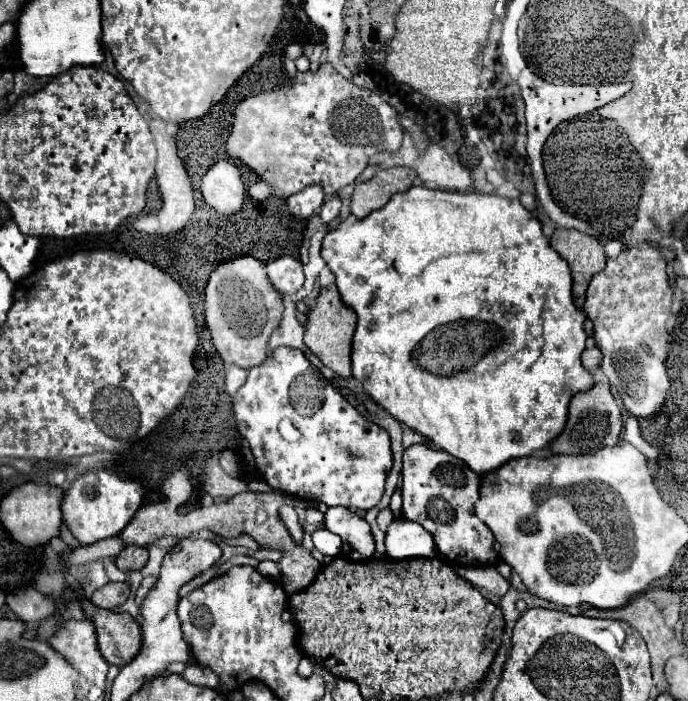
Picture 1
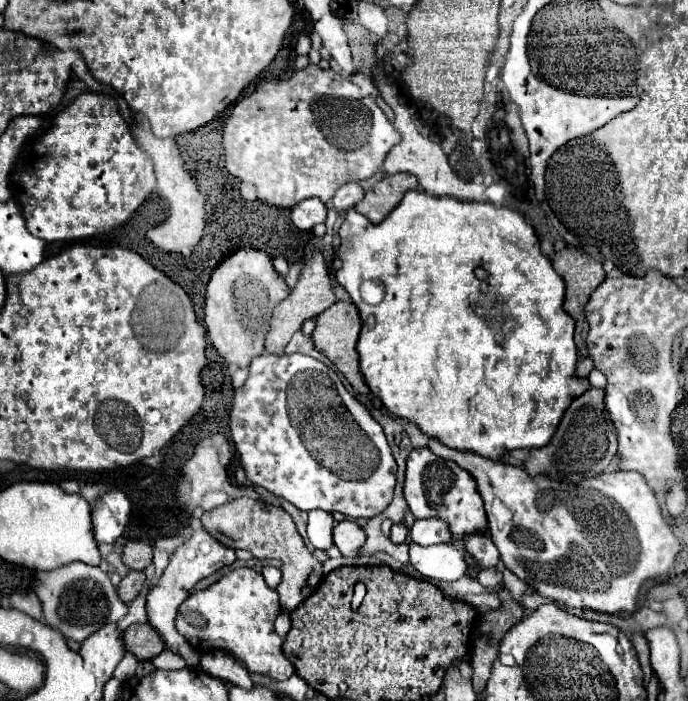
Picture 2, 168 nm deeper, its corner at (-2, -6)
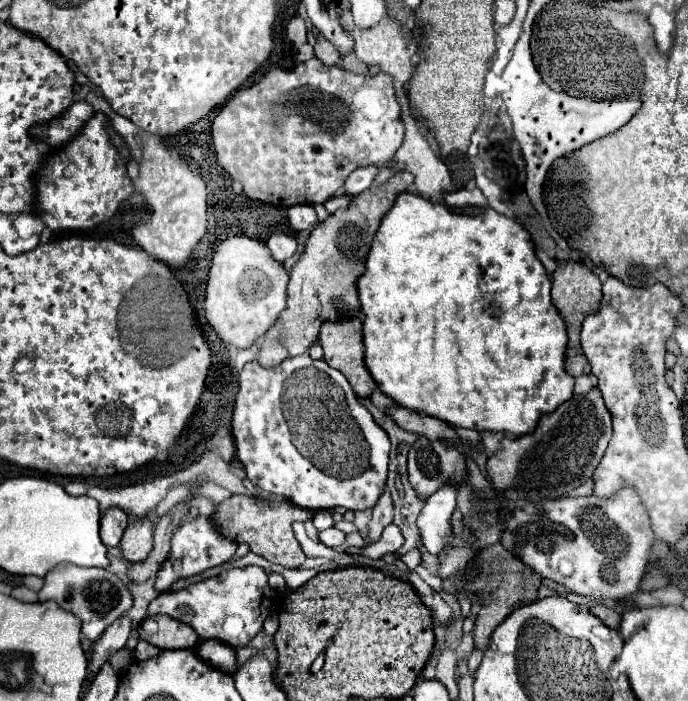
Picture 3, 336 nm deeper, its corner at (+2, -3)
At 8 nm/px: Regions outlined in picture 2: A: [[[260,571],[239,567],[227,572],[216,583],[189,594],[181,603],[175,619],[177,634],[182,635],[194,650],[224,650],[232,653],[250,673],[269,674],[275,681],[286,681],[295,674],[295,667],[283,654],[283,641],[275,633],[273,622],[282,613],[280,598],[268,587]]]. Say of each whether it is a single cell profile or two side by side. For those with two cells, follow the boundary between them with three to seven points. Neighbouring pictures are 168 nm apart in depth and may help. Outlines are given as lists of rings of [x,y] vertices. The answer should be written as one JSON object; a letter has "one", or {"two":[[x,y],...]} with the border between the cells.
{"A":"one"}

